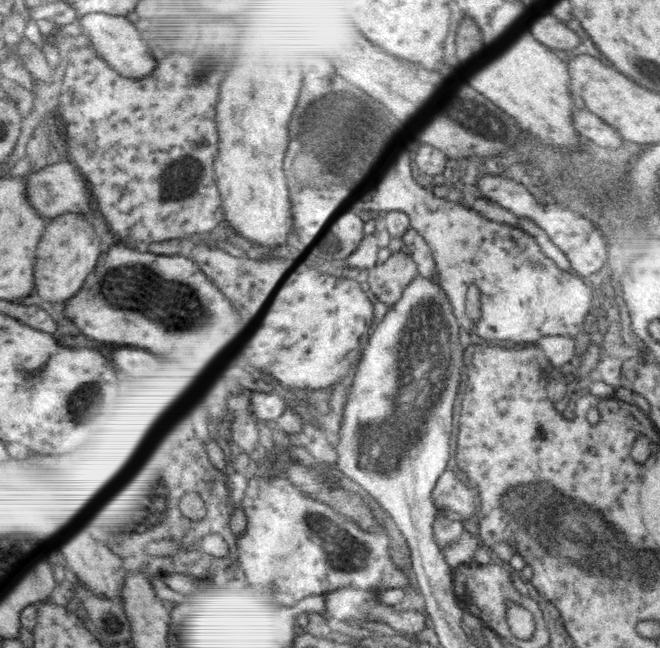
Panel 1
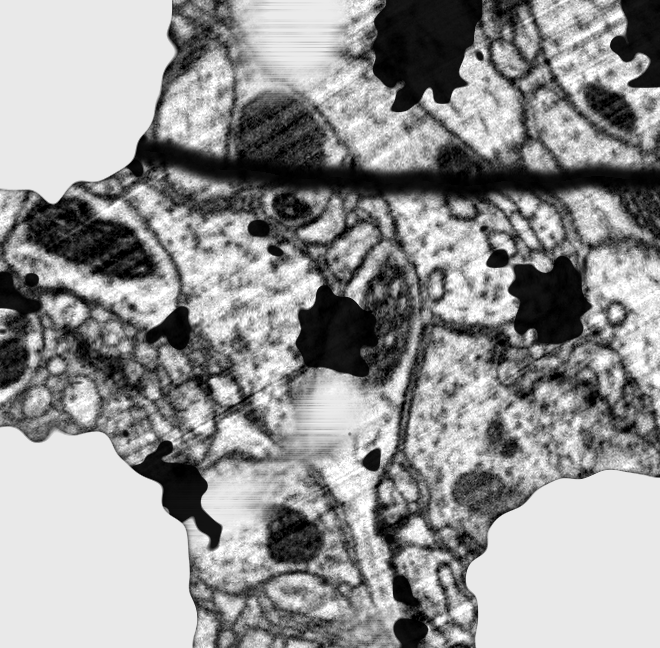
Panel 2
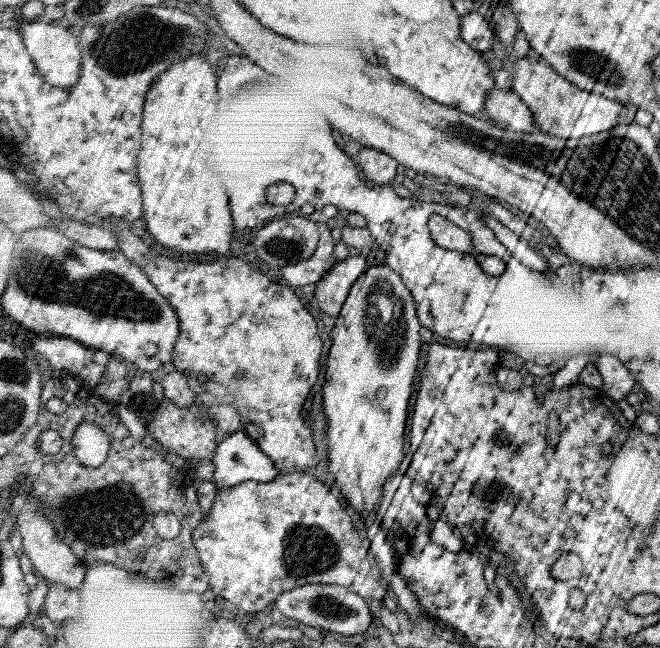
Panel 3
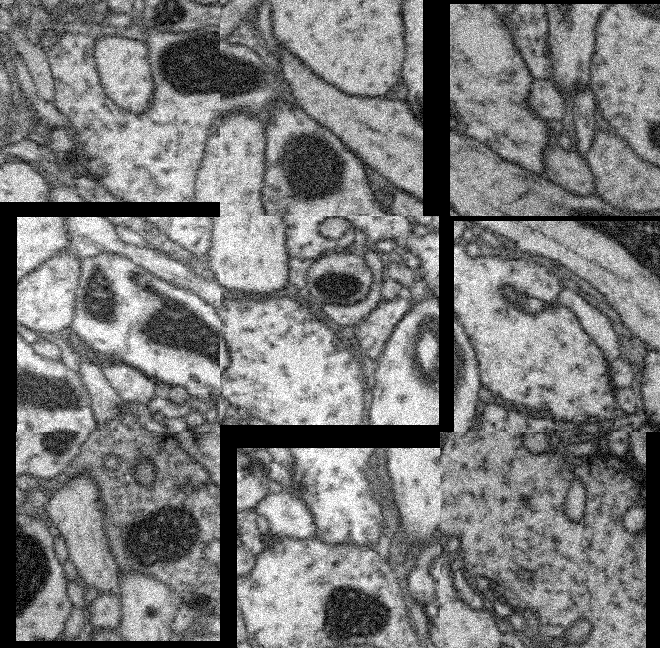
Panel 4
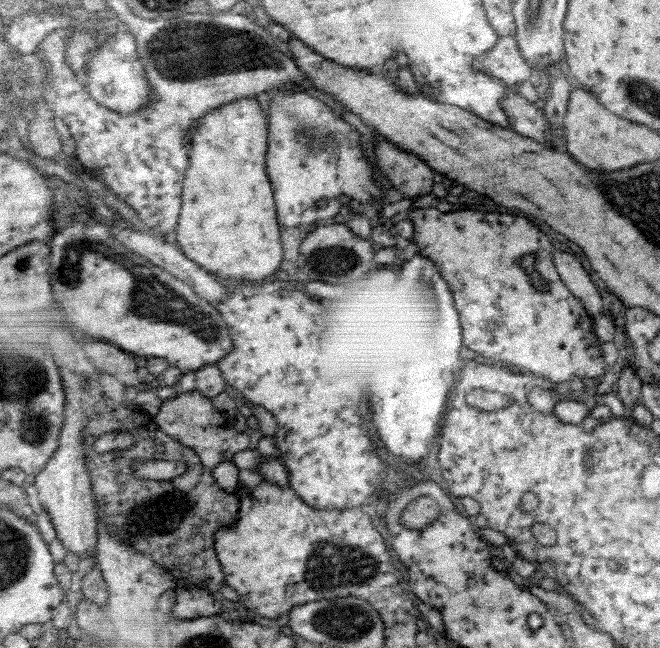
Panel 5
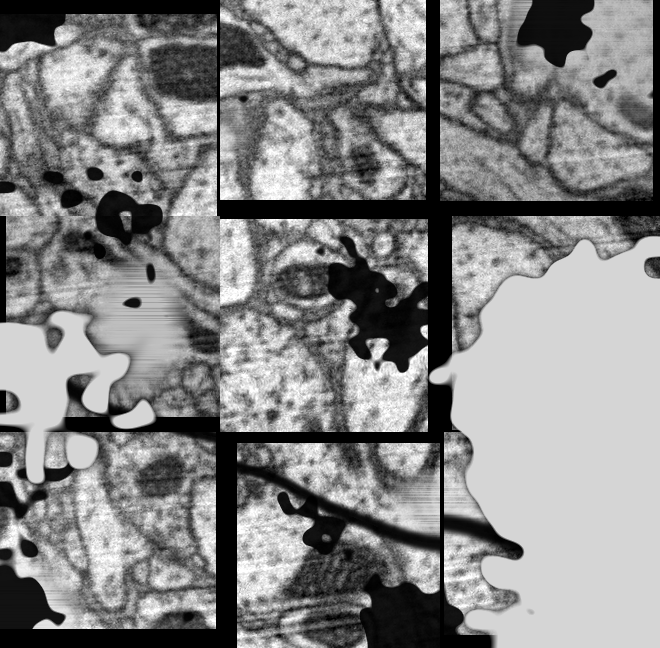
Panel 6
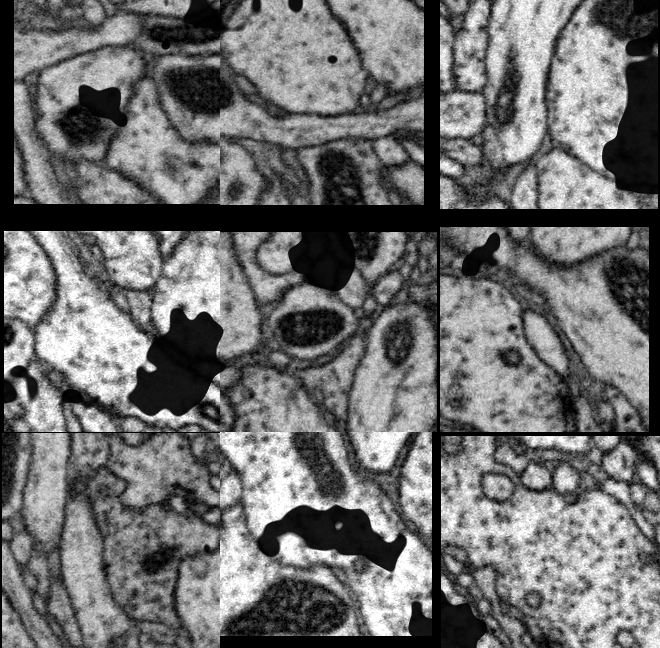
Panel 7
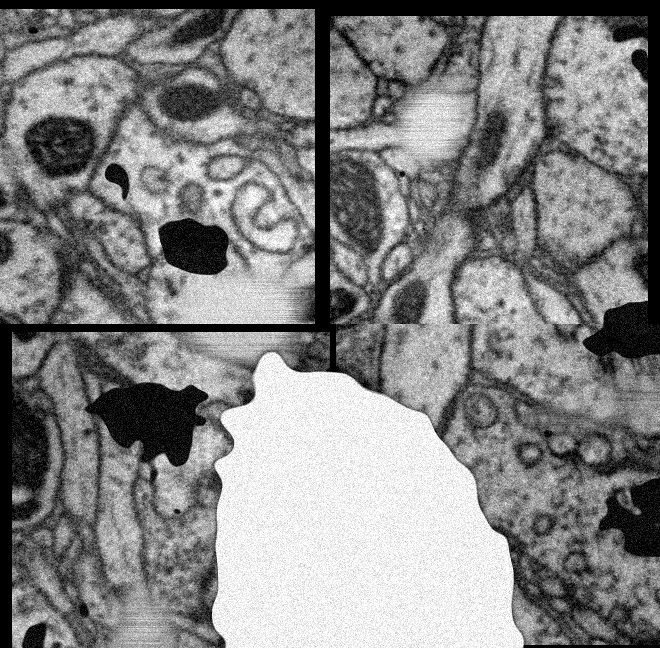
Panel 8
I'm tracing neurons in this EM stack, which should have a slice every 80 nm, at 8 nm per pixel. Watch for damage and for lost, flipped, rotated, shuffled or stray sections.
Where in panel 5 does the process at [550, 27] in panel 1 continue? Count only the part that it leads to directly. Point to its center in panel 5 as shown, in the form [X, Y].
[503, 63]

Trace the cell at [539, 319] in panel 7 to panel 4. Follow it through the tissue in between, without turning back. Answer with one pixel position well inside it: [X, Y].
[594, 322]

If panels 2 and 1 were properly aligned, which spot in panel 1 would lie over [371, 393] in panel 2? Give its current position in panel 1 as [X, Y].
[417, 407]

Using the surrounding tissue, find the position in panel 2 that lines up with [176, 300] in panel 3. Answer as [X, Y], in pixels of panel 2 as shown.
[184, 258]

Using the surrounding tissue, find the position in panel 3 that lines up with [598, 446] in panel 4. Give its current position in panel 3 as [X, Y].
[572, 379]

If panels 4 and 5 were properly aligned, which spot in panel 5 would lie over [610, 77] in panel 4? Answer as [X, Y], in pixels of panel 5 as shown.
[579, 31]

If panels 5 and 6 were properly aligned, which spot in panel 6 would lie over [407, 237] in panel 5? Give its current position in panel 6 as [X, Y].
[382, 258]

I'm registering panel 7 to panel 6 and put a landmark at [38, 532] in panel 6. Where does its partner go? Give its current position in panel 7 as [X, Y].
[30, 617]

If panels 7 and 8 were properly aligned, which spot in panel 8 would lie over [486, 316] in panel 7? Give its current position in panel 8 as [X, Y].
[500, 296]

